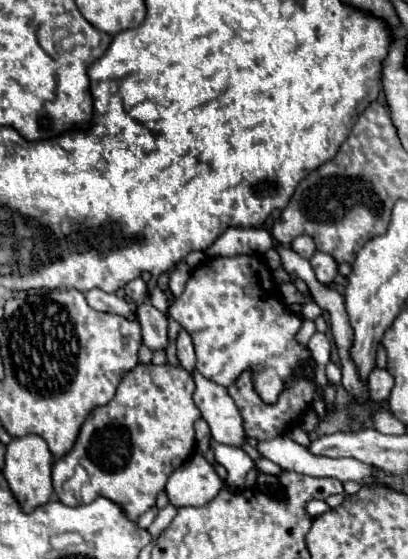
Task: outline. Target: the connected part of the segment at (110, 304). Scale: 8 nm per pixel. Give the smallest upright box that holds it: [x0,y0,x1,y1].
[84,288,134,320]

